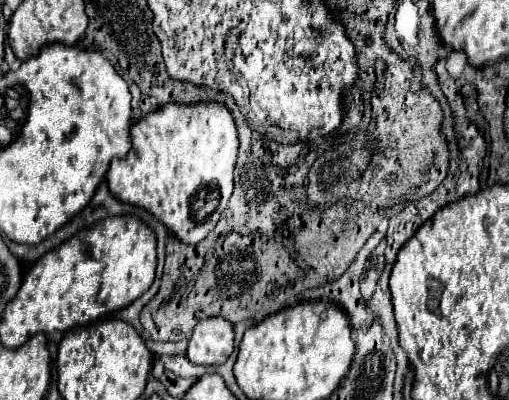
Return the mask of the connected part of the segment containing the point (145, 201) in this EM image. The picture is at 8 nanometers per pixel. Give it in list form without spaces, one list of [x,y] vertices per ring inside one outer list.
[[[200,101],[200,105],[162,105],[132,123],[130,139],[132,149],[128,151],[128,155],[124,159],[114,159],[108,167],[106,181],[110,193],[124,203],[148,209],[180,241],[202,241],[216,227],[232,195],[232,171],[238,155],[238,129],[232,111],[216,101]]]

